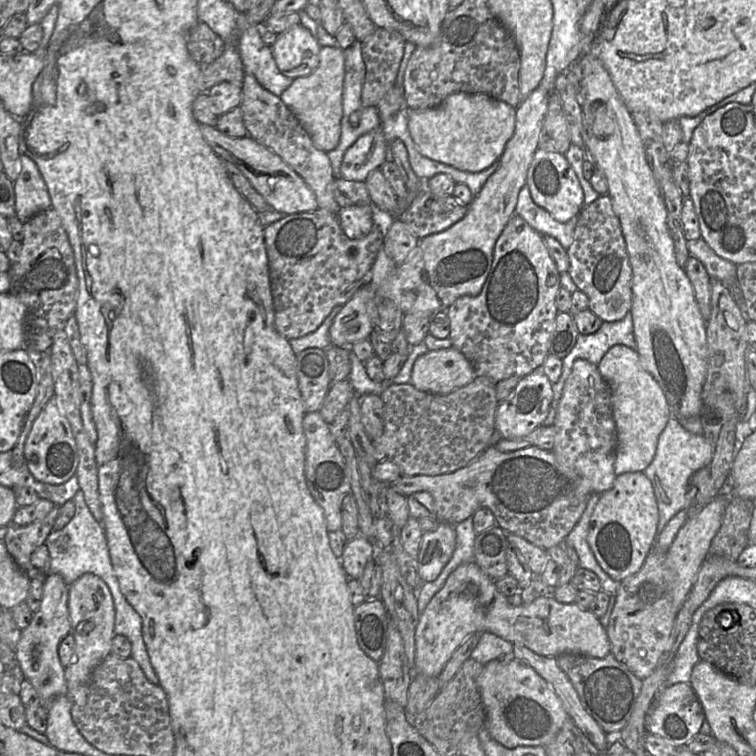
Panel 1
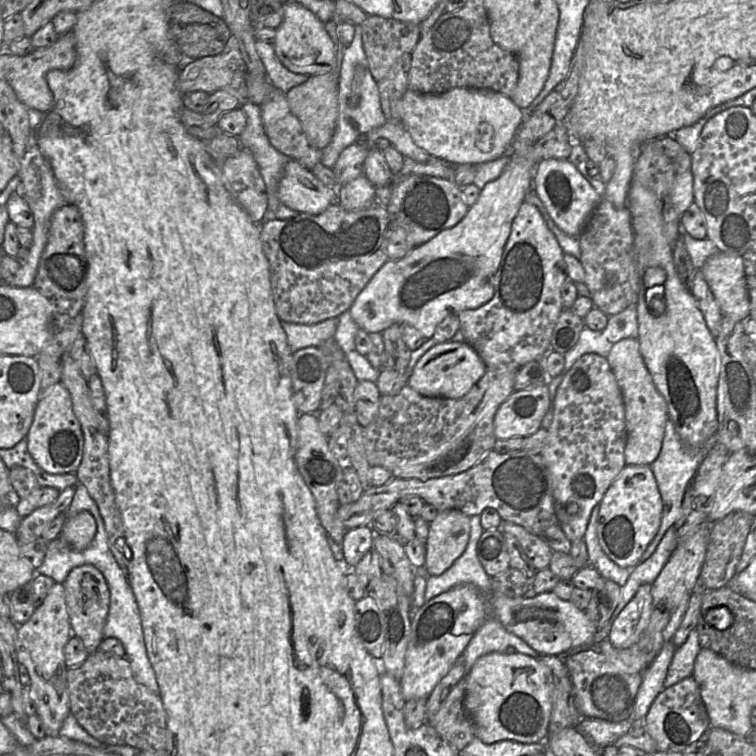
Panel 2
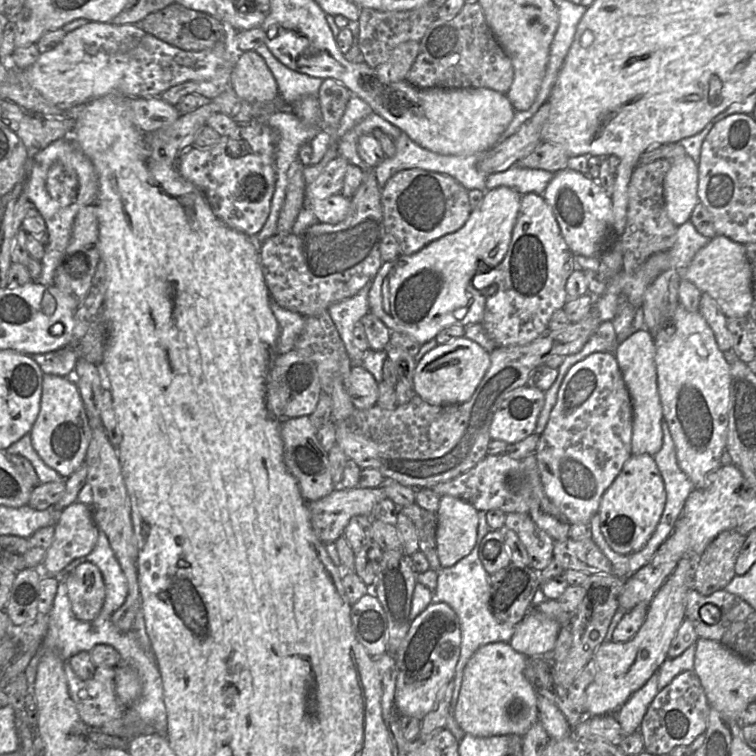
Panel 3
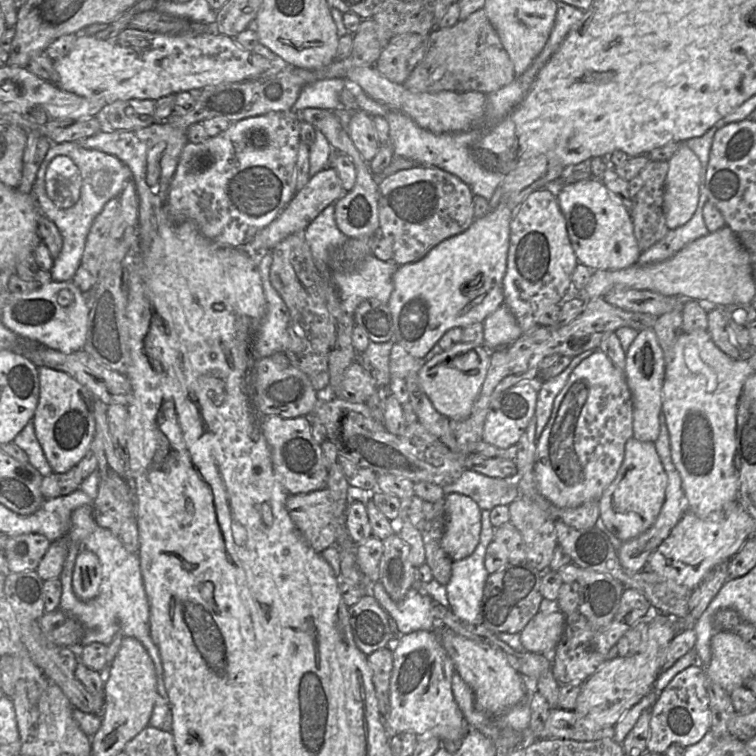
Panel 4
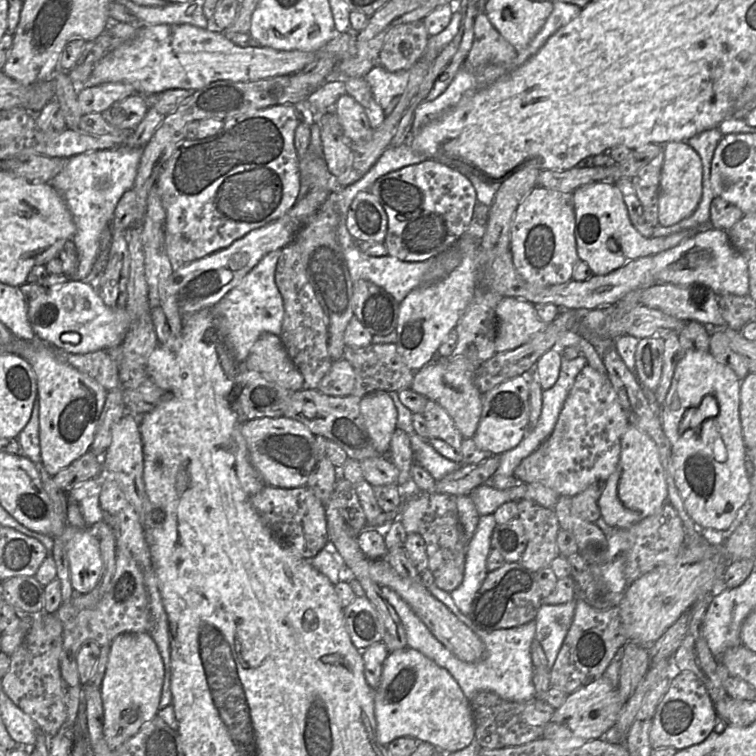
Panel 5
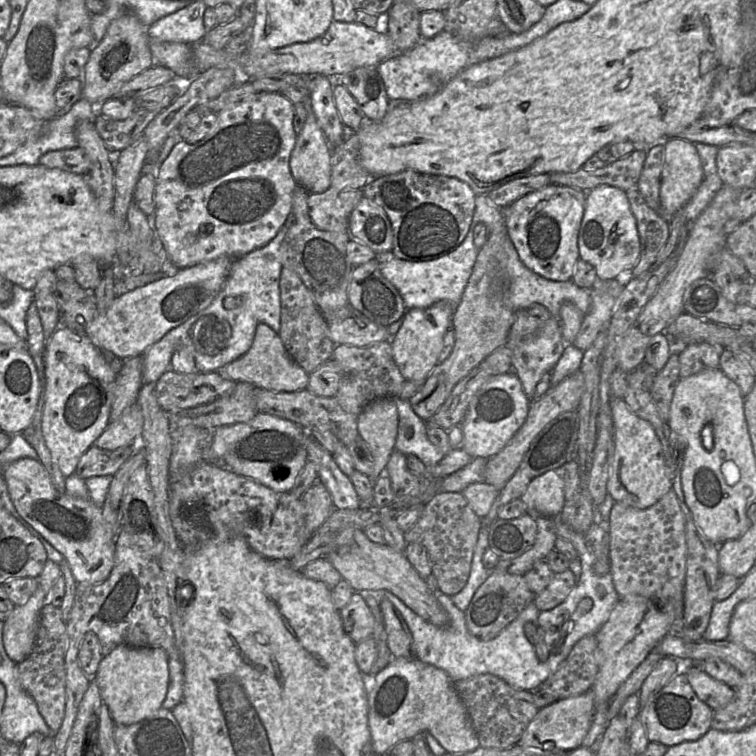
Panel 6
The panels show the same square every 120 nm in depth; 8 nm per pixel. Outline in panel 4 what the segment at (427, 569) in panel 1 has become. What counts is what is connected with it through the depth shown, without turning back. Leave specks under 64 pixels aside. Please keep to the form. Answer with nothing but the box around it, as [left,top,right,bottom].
[442,493,481,560]

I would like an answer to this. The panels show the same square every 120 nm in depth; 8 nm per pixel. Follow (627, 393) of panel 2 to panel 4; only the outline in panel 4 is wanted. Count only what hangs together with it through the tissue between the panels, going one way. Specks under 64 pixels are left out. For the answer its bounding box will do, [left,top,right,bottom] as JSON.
[625,329,665,442]

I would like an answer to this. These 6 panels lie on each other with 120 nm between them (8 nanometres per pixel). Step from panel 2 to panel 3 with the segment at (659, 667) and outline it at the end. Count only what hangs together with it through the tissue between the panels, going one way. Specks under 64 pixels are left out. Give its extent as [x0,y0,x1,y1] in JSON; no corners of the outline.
[616,671,660,736]

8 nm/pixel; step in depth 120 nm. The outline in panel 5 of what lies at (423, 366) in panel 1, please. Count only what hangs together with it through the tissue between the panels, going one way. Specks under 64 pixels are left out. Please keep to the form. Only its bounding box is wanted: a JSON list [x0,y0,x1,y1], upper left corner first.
[410,355,482,438]

